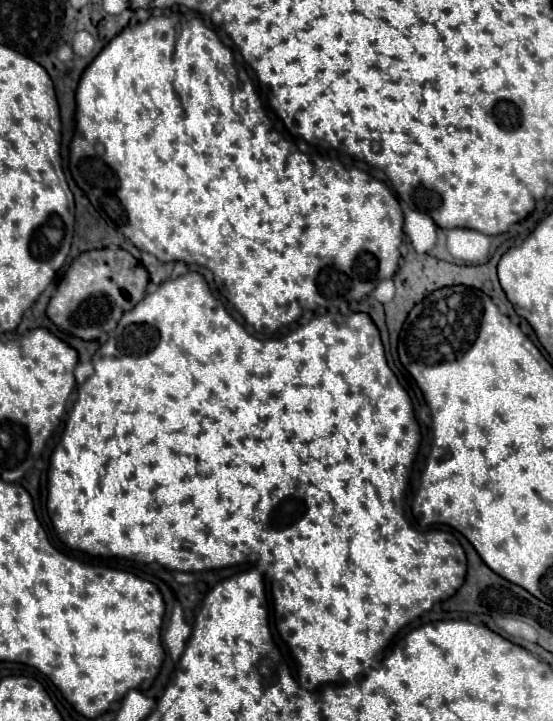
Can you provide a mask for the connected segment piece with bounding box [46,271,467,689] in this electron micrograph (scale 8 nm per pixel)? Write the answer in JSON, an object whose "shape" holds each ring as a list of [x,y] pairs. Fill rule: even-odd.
{"shape":[[[190,271],[190,273],[182,275],[182,277],[164,281],[154,293],[146,295],[132,311],[124,313],[122,319],[120,319],[120,323],[116,325],[116,329],[108,335],[108,341],[94,353],[92,365],[94,365],[94,375],[90,375],[86,379],[86,383],[78,387],[77,399],[68,414],[68,419],[64,427],[64,435],[62,435],[60,443],[56,445],[52,457],[50,457],[50,467],[48,467],[48,501],[46,501],[46,507],[48,507],[48,517],[52,519],[52,525],[56,529],[56,535],[70,549],[78,549],[78,551],[84,551],[84,553],[94,555],[94,557],[124,557],[124,559],[136,562],[158,563],[158,565],[162,565],[164,569],[170,569],[170,571],[186,571],[186,573],[190,573],[190,571],[222,569],[222,567],[240,565],[244,562],[250,562],[253,565],[262,563],[262,569],[264,569],[264,575],[266,575],[266,581],[270,585],[272,599],[274,599],[276,631],[278,631],[280,639],[290,649],[290,655],[292,655],[292,659],[296,663],[296,669],[298,669],[298,681],[300,681],[302,687],[310,689],[310,687],[316,687],[316,685],[350,683],[350,681],[358,679],[364,671],[368,671],[372,667],[374,657],[390,643],[390,639],[394,637],[394,633],[398,629],[402,629],[406,623],[410,623],[416,617],[420,617],[424,611],[432,609],[434,603],[450,599],[460,589],[460,585],[464,583],[467,571],[467,559],[465,552],[460,547],[460,543],[458,543],[458,539],[454,535],[446,533],[446,531],[440,531],[440,529],[428,531],[428,533],[420,533],[420,531],[412,529],[406,523],[404,515],[402,515],[402,493],[404,493],[404,487],[406,487],[406,481],[408,481],[408,473],[410,473],[410,467],[412,467],[412,461],[414,461],[414,455],[416,455],[416,449],[418,449],[418,443],[420,443],[420,427],[418,427],[418,423],[414,419],[414,411],[412,411],[412,403],[410,403],[408,393],[402,389],[402,385],[398,383],[396,375],[390,371],[390,367],[386,363],[384,347],[382,347],[382,341],[380,341],[380,333],[378,333],[376,325],[372,323],[372,319],[368,315],[364,315],[364,313],[352,313],[348,317],[342,317],[338,313],[320,314],[315,316],[310,323],[295,327],[288,335],[260,341],[260,339],[248,335],[244,331],[244,327],[234,317],[230,317],[226,313],[224,305],[210,293],[210,287],[204,281],[204,277],[200,273],[196,273],[196,271]]]}

